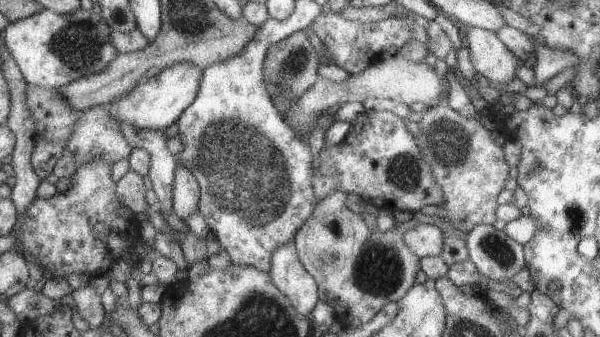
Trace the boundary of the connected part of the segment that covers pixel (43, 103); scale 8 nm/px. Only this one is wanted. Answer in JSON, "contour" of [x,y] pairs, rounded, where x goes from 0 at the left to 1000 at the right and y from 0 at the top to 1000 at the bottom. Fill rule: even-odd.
{"contour":[[[47,246],[47,315],[57,338],[60,362],[62,398],[70,398],[77,409],[83,409],[83,421],[113,421],[123,398],[130,371],[130,356],[137,350],[140,332],[123,326],[113,297],[107,291],[107,279],[95,261],[73,261],[68,255],[53,255]]]}

